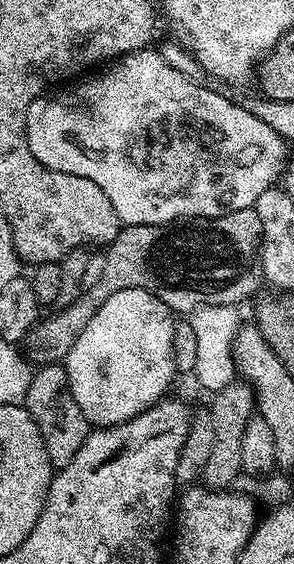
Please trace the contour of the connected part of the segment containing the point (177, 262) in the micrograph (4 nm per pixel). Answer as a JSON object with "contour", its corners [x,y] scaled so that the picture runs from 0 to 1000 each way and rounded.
{"contour":[[[867,367],[810,371],[724,388],[616,388],[551,399],[412,401],[401,420],[388,420],[388,427],[367,433],[350,447],[354,468],[333,500],[282,511],[265,530],[231,546],[194,550],[180,566],[139,564],[95,585],[92,598],[75,603],[75,615],[99,645],[146,647],[228,638],[238,619],[252,619],[252,605],[265,605],[265,590],[293,583],[306,562],[320,562],[320,555],[347,548],[354,535],[415,512],[497,512],[524,520],[524,527],[548,530],[588,555],[650,555],[701,543],[724,528],[721,514],[735,502],[789,502],[799,495],[806,527],[850,528],[871,516],[871,502],[857,496],[857,473],[864,480],[878,466],[888,424],[891,392],[878,392]]]}

